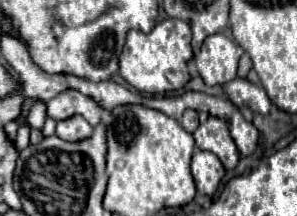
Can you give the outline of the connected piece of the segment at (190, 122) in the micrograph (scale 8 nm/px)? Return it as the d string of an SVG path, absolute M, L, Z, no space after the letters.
M188 109L184 115L182 115L182 127L188 131L188 133L194 133L196 127L198 127L198 113L194 109Z

